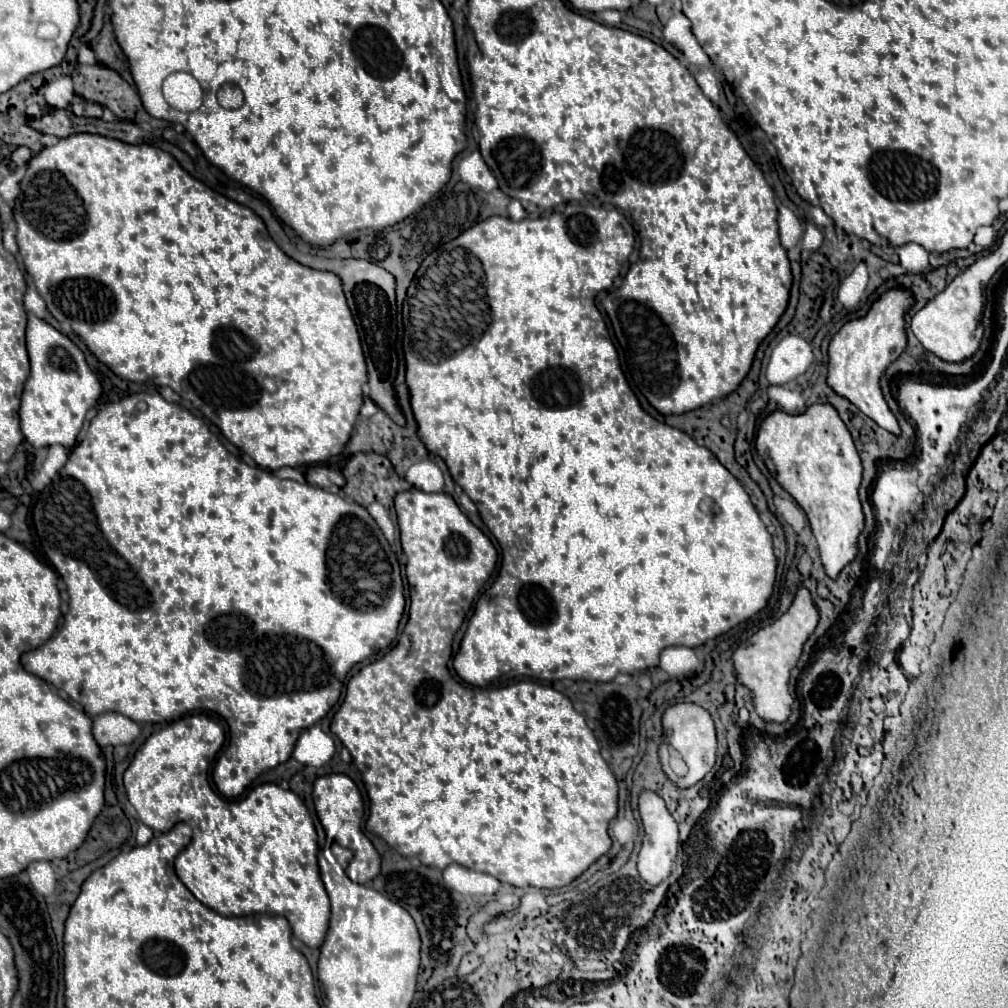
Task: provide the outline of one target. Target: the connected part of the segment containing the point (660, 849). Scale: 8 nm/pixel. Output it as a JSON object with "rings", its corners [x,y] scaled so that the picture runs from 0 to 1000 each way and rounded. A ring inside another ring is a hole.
{"rings":[[[639,784],[635,788],[633,802],[635,802],[637,817],[639,817],[639,833],[637,833],[637,841],[633,847],[633,865],[643,877],[651,879],[657,873],[661,873],[669,861],[671,845],[673,845],[673,817],[663,806],[659,794],[649,784]]]}

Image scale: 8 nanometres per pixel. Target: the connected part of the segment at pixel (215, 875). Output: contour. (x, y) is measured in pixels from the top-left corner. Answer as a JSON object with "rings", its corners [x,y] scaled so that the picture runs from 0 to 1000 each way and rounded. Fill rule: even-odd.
{"rings":[[[187,708],[187,710],[181,710],[173,716],[169,716],[165,722],[153,726],[145,736],[143,740],[135,746],[133,754],[129,756],[129,760],[125,762],[123,766],[123,782],[125,782],[125,788],[127,788],[127,794],[129,798],[133,800],[135,808],[137,808],[137,813],[145,819],[149,819],[153,825],[167,825],[173,817],[177,815],[185,815],[190,819],[192,823],[192,829],[190,829],[190,835],[177,847],[175,851],[175,857],[173,857],[173,863],[177,867],[177,871],[185,877],[185,881],[206,901],[210,901],[212,905],[220,907],[220,909],[242,909],[242,907],[252,907],[252,905],[262,905],[262,907],[276,907],[276,909],[282,909],[288,919],[290,919],[290,927],[302,935],[304,938],[308,940],[317,940],[317,937],[321,935],[321,929],[323,929],[323,923],[325,923],[325,911],[327,911],[327,895],[325,895],[325,887],[321,883],[321,877],[317,873],[317,865],[315,865],[315,855],[313,855],[313,847],[315,847],[315,837],[313,837],[313,823],[312,823],[312,817],[310,817],[310,812],[302,800],[302,796],[290,788],[290,784],[282,784],[278,782],[276,778],[270,778],[270,776],[264,776],[264,778],[258,778],[254,780],[246,790],[242,792],[234,792],[234,794],[226,794],[222,790],[216,790],[210,780],[206,778],[206,760],[210,756],[210,752],[214,750],[214,746],[220,742],[222,738],[222,722],[212,716],[210,712],[206,712],[204,708]]]}

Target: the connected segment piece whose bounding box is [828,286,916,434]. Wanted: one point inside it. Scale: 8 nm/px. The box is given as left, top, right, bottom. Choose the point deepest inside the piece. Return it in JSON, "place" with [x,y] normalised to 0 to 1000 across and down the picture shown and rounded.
{"place":[856,345]}

